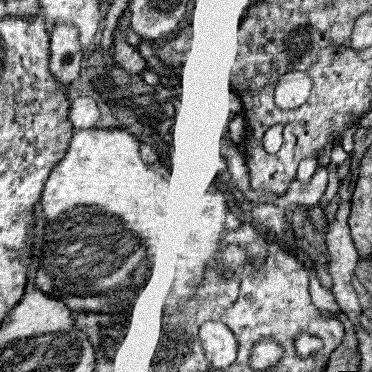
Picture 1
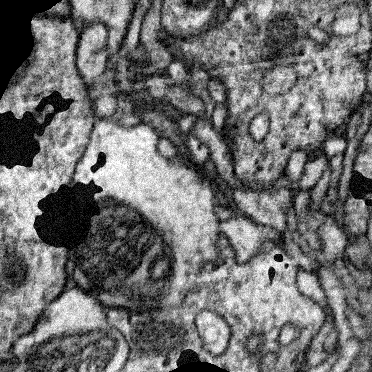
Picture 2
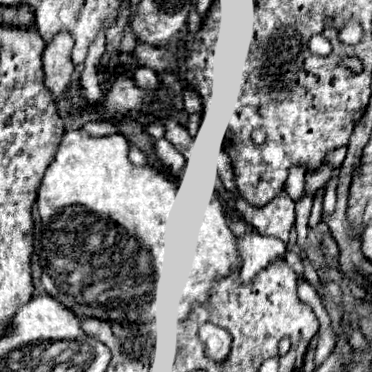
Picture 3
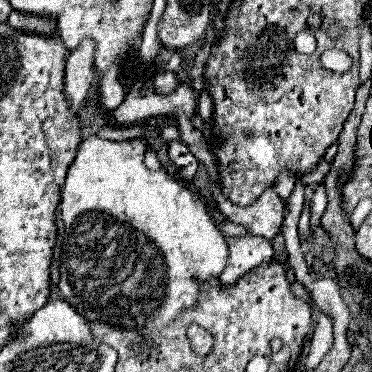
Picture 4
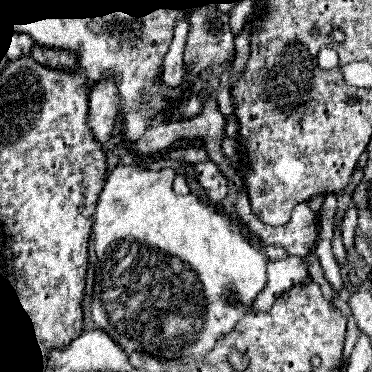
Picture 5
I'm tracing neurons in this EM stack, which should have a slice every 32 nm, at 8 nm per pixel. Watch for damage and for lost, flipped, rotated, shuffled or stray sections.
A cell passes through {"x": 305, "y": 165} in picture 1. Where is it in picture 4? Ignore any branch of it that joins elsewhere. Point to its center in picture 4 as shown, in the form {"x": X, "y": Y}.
{"x": 285, "y": 186}

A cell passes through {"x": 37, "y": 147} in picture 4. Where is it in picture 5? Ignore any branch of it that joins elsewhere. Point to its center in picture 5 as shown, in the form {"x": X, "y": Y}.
{"x": 39, "y": 164}

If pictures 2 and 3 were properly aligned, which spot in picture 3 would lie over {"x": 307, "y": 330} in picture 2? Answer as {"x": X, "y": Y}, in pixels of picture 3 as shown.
{"x": 302, "y": 340}

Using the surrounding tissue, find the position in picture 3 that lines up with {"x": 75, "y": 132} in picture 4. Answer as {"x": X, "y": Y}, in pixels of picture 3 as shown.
{"x": 55, "y": 129}

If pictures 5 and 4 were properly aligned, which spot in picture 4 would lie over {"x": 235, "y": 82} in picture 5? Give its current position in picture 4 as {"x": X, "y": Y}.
{"x": 210, "y": 62}

